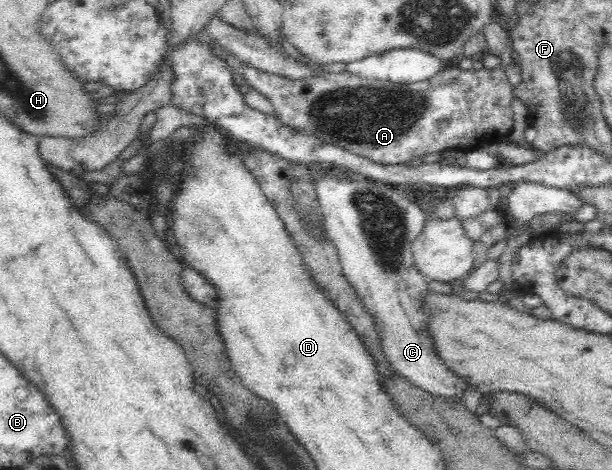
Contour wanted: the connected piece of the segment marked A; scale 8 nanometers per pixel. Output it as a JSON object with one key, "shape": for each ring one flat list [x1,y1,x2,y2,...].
{"shape":[[210,38,209,45,212,46,218,58,226,60,233,73,242,75,247,84,269,98,283,124,305,130,305,133,313,133,323,142,339,146,373,162,394,165,407,163,417,156,423,158,433,152,449,149,460,149,466,152,484,148,490,143,499,144,506,140,513,130,514,87,500,67,494,70,461,70,456,63,446,64,441,71,427,80,405,84,363,78,347,71,321,73,297,80,239,63,237,57,223,51,223,47,219,47]]}

